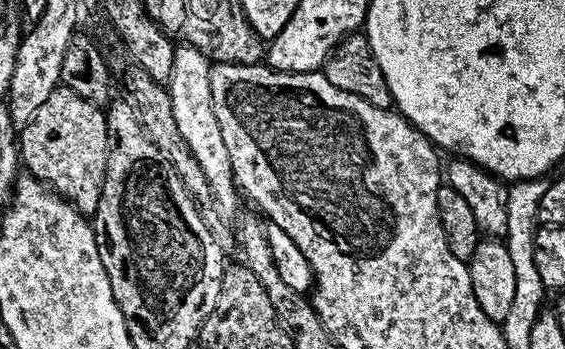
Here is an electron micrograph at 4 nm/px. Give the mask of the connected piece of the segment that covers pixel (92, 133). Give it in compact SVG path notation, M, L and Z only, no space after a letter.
M60 84L55 87L53 92L49 92L49 97L45 99L45 104L41 104L41 108L37 108L37 112L33 112L33 120L29 120L29 124L18 131L17 145L19 148L19 157L22 165L25 167L26 173L46 183L55 194L62 196L74 205L84 216L94 215L99 203L99 197L101 196L101 188L105 180L105 168L107 167L107 115L100 107L95 106L87 99L83 99L77 92L71 91L67 86Z

